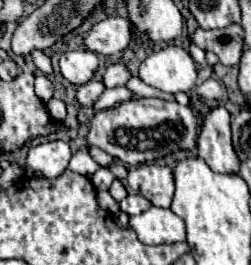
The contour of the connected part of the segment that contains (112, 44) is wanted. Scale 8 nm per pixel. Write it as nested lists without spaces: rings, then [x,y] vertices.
[[[109,16],[97,22],[83,38],[87,50],[103,56],[123,52],[129,46],[129,42],[131,42],[131,22],[121,16]]]

